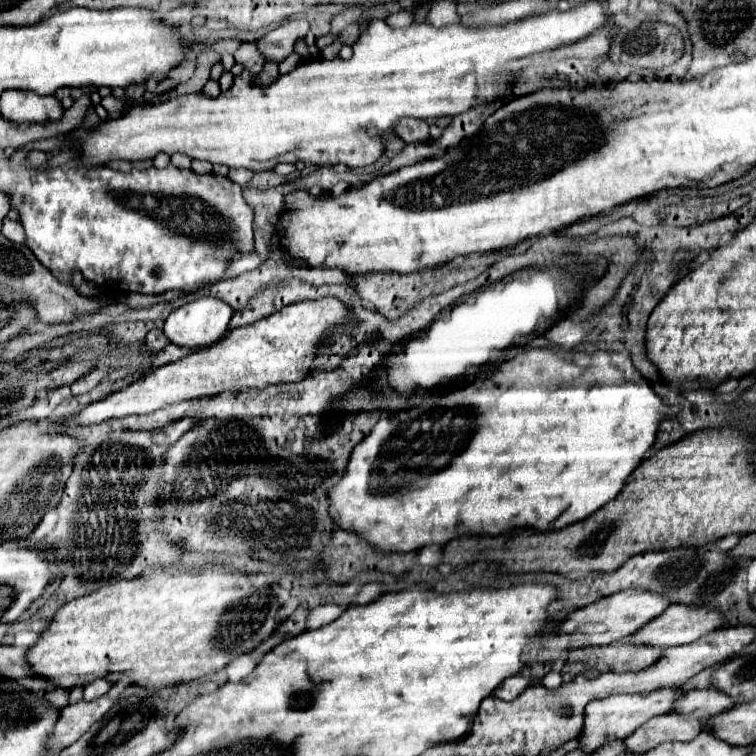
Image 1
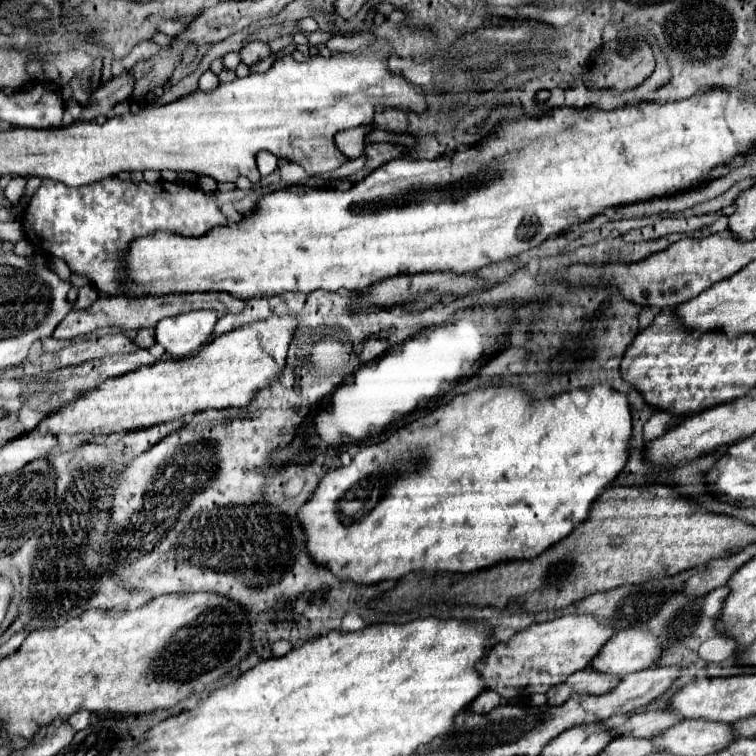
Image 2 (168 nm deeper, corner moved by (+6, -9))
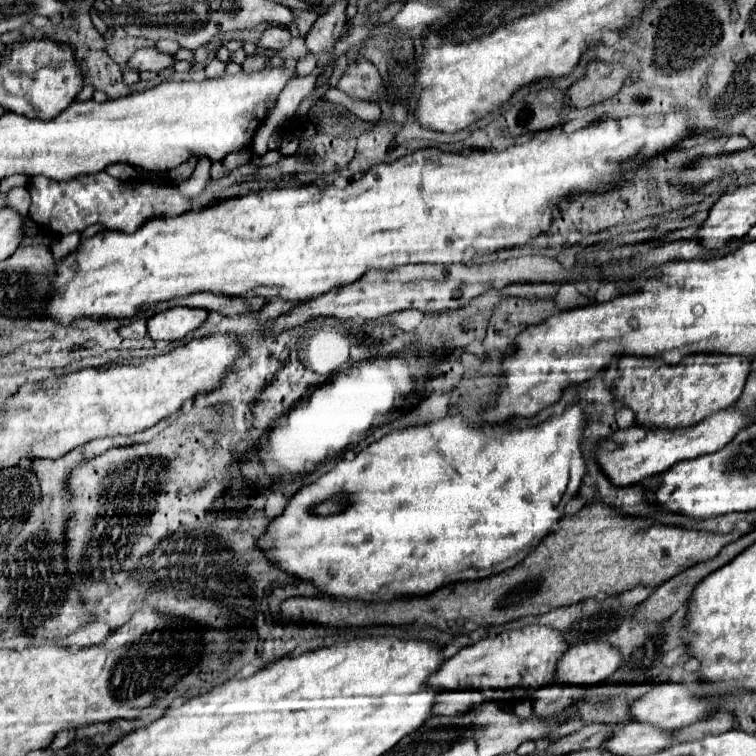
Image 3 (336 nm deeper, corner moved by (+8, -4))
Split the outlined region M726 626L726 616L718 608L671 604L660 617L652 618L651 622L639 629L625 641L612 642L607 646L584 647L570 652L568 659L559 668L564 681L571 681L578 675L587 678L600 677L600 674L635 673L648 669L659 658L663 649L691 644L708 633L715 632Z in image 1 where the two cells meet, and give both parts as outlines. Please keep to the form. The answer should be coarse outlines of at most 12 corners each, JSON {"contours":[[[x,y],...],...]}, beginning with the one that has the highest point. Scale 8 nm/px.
{"contours":[[[671,604],[625,639],[660,649],[726,626],[718,608]],[[618,641],[572,650],[559,668],[578,675],[648,669],[663,649]]]}

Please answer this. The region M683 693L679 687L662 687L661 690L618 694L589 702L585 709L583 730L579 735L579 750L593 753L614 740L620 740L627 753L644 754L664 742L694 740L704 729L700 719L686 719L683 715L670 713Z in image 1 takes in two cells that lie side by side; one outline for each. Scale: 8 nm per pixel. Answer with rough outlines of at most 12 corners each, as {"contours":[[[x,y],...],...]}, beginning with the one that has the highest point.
{"contours":[[[679,687],[589,702],[579,750],[624,741],[670,713]],[[668,713],[624,739],[627,753],[644,754],[664,742],[694,740],[700,719]]]}

